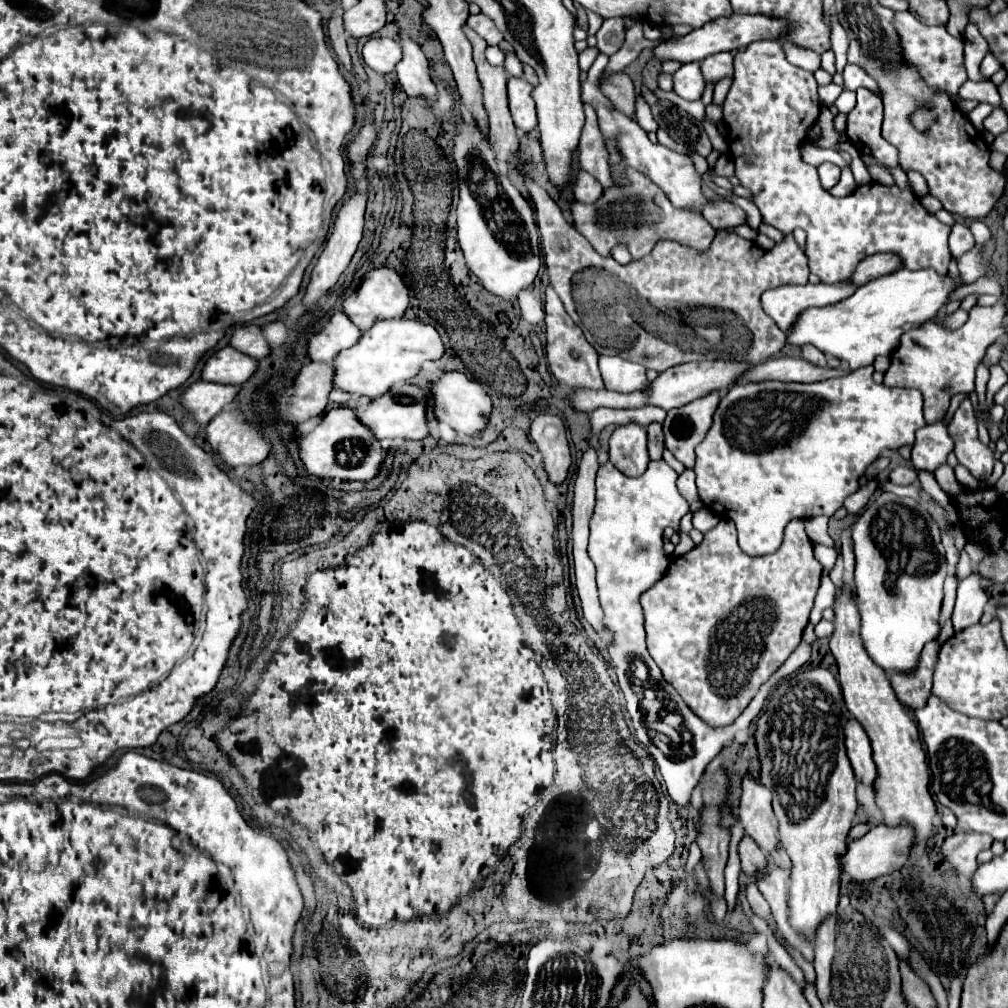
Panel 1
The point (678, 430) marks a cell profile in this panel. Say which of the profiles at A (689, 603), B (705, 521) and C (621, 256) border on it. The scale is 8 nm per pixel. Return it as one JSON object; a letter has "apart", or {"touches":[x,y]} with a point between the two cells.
{"A":"apart","B":"apart","C":"apart"}

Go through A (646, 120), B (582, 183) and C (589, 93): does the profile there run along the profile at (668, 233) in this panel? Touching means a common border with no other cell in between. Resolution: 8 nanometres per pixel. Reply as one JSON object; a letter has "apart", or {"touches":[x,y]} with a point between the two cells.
{"A":"apart","B":{"touches":[589,202]},"C":{"touches":[662,191]}}

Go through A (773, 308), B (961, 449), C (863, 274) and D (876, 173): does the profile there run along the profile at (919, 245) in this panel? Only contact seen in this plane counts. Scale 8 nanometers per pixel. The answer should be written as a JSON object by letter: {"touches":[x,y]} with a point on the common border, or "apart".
{"A":{"touches":[834,283]},"B":"apart","C":{"touches":[877,253]},"D":{"touches":[882,183]}}

